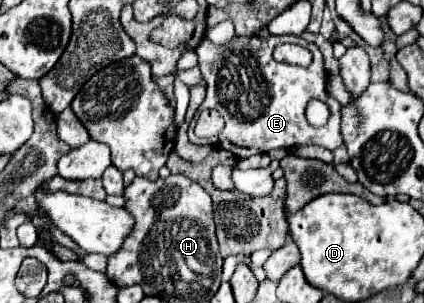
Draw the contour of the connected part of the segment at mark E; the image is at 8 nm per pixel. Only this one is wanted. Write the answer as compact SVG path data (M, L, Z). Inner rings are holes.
M253 36L253 38L233 38L229 44L223 44L223 46L215 46L209 40L203 40L197 46L195 52L199 56L199 68L201 68L203 80L207 82L207 96L205 96L203 104L199 106L199 110L215 108L225 118L225 128L217 138L197 138L193 134L197 118L193 118L191 124L189 124L189 140L193 144L221 144L223 146L225 142L231 142L231 144L237 144L241 148L253 148L255 152L269 152L273 148L293 148L293 146L303 146L303 144L315 144L315 146L323 146L327 150L335 150L335 148L339 148L343 144L343 136L341 136L341 104L327 94L327 88L325 88L327 70L323 66L323 54L315 44L305 42L299 36L269 36L269 38ZM281 42L293 42L293 44L301 44L301 46L309 48L311 54L313 54L313 62L307 68L277 62L273 58L273 50ZM313 96L321 98L331 108L331 118L321 128L311 126L307 122L307 118L305 118L305 106L307 106L309 98L313 98Z

